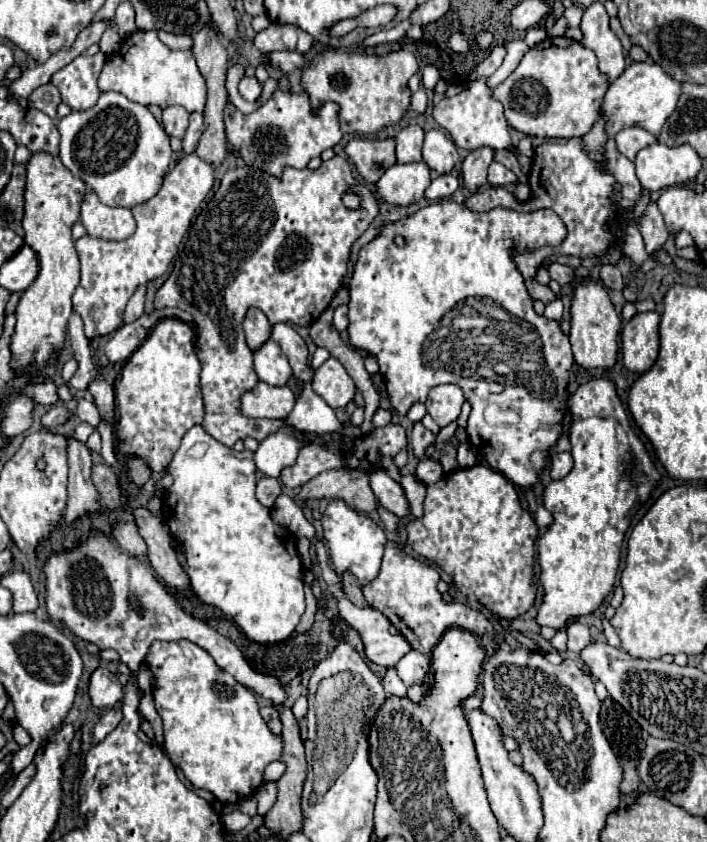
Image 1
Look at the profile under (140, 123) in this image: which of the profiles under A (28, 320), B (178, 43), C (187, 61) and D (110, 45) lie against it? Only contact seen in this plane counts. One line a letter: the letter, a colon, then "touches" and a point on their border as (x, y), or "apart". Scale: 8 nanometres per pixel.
A: touches (72, 173)
B: apart
C: touches (124, 96)
D: apart

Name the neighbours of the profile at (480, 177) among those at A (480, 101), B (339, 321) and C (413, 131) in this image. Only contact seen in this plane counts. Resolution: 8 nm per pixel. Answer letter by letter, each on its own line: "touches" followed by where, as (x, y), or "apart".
A: touches (481, 146)
B: apart
C: apart

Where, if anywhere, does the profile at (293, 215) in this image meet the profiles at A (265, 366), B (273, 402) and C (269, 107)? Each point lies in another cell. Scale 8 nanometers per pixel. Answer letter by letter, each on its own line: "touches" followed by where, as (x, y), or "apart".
A: touches (253, 366)
B: touches (255, 417)
C: touches (271, 174)

